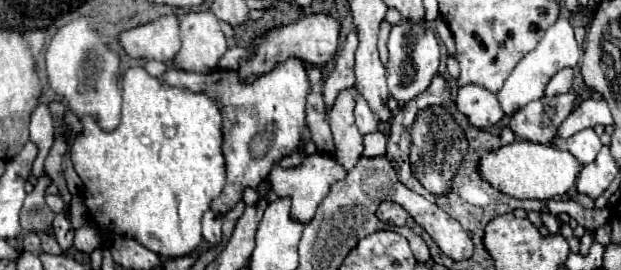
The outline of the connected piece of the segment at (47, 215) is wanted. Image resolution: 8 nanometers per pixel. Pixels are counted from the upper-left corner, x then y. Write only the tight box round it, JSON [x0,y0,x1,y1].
[20,174,56,228]

